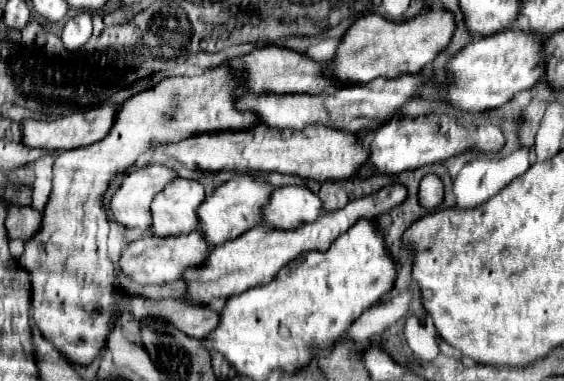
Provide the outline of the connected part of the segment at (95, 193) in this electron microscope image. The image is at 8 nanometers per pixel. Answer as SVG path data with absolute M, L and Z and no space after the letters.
M225 62L207 68L201 76L165 78L119 106L117 120L107 138L85 148L65 150L57 156L53 166L53 192L43 212L43 226L25 244L19 264L31 272L31 304L37 328L69 362L91 364L105 344L107 326L123 310L133 312L135 320L147 316L165 318L175 324L175 328L195 338L205 338L219 324L219 312L209 306L195 306L189 300L167 298L145 306L145 298L133 298L131 304L115 304L113 290L119 284L115 278L115 264L107 252L109 216L105 210L105 192L113 178L133 168L137 158L155 146L179 142L195 134L243 130L243 126L261 124L257 114L239 112L235 108L239 96L235 94L233 76L235 70Z

